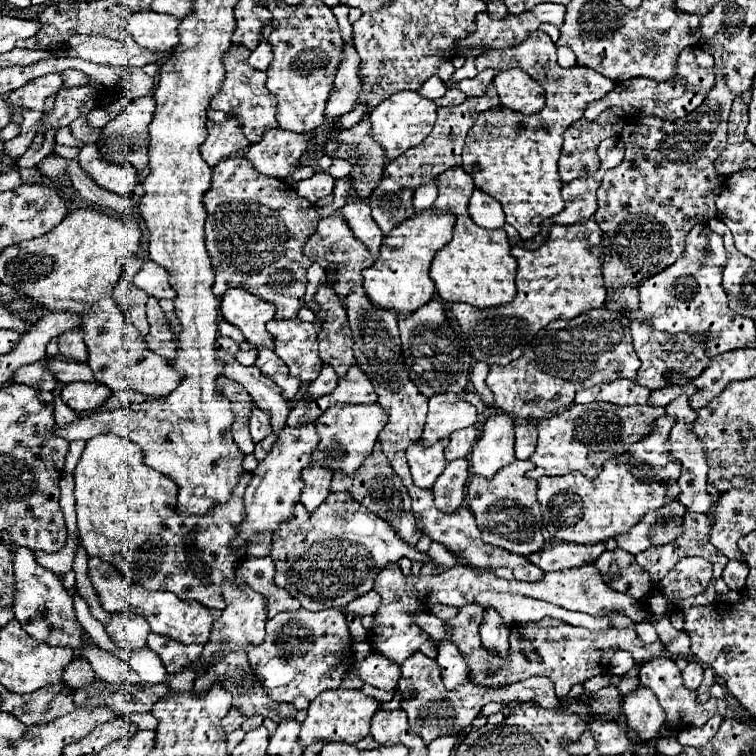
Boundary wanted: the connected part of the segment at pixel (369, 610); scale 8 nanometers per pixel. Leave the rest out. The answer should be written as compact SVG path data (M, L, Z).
M371 590L365 596L355 598L351 604L347 604L347 608L343 608L343 612L353 612L353 614L359 614L359 616L377 614L379 604L381 604L381 596L375 590Z

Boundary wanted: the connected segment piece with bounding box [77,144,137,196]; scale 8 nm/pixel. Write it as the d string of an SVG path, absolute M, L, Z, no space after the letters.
M97 144L83 146L77 160L79 166L87 172L87 176L93 178L101 188L121 196L129 196L135 192L137 186L135 168L131 164L111 164L103 160Z

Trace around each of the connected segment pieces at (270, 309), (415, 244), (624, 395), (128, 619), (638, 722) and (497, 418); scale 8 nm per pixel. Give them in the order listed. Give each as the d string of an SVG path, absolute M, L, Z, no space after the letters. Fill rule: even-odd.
M227 290L221 298L221 316L237 326L247 342L251 342L255 348L271 348L273 340L271 334L265 330L265 324L273 320L275 306L271 302L265 302L245 290Z
M413 212L403 224L395 226L385 238L379 252L379 258L373 266L363 270L363 286L373 300L373 304L381 308L391 308L397 314L411 314L415 308L421 308L435 296L435 284L429 276L429 266L433 262L435 252L439 252L445 244L449 244L453 234L455 214L451 212ZM387 244L403 244L401 248L391 248Z
M631 380L599 384L595 388L579 390L575 396L575 404L611 402L617 406L633 406L633 404L647 404L647 400L649 400L649 388L643 388Z
M117 612L111 614L111 620L105 624L111 640L123 650L137 650L147 646L147 637L151 631L147 620L139 612Z
M641 684L623 696L623 712L627 716L627 724L635 728L643 740L655 738L665 724L665 712L659 706L655 694Z
M493 414L487 418L481 438L471 452L473 474L491 478L499 468L515 460L515 420L507 414Z

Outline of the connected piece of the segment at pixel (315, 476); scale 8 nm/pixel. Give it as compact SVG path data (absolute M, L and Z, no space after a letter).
M313 464L307 468L307 472L303 472L303 480L305 480L305 490L303 490L303 496L301 496L301 502L307 510L315 510L319 508L327 494L329 494L329 486L331 486L331 478L333 478L333 472L331 468L323 466L323 464Z

